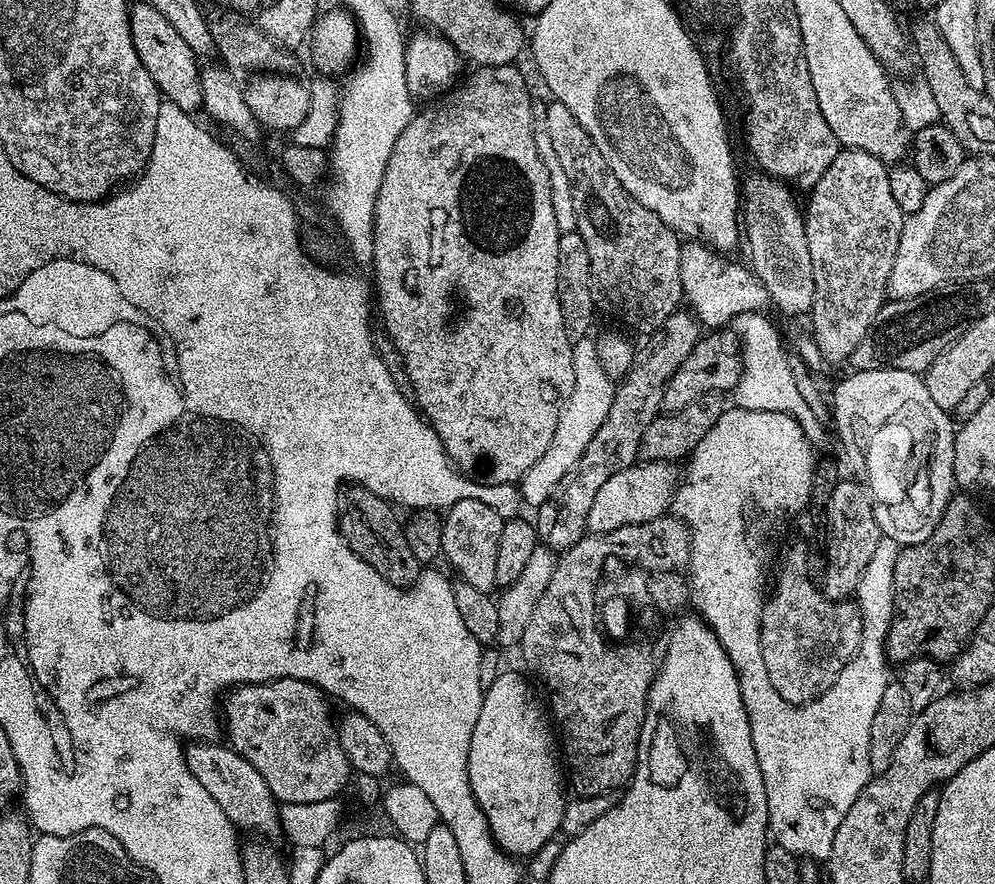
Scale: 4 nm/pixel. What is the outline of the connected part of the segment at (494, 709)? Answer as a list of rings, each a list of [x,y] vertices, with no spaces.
[[[501,671],[494,679],[494,684],[489,689],[483,691],[481,710],[479,711],[478,720],[474,726],[473,738],[471,738],[469,746],[469,780],[474,798],[480,803],[481,810],[488,820],[489,830],[492,832],[493,839],[511,857],[527,858],[534,855],[538,850],[542,850],[542,846],[546,846],[546,842],[553,840],[557,833],[560,832],[560,823],[564,817],[564,806],[566,803],[566,795],[564,796],[564,788],[566,792],[566,776],[562,771],[561,757],[558,755],[558,736],[554,731],[553,721],[550,719],[541,697],[539,700],[536,697],[535,690],[516,672]]]

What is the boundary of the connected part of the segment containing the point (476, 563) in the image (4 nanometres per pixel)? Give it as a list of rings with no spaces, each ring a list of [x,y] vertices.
[[[466,498],[454,502],[443,513],[442,556],[456,567],[456,576],[466,581],[474,590],[491,593],[496,588],[494,569],[498,567],[498,538],[502,538],[504,519],[483,502]]]

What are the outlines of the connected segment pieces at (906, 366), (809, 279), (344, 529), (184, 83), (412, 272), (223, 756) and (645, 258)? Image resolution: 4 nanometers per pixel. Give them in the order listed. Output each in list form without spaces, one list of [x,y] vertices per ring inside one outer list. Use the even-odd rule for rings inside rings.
[[[937,290],[914,298],[889,299],[874,314],[862,342],[852,351],[851,367],[870,371],[893,368],[923,374],[976,320],[978,309],[956,290]]]
[[[767,174],[755,175],[742,184],[742,232],[752,255],[750,268],[768,291],[768,299],[773,305],[776,303],[792,316],[799,312],[811,313],[815,282],[802,204],[796,201],[797,193],[785,181]]]
[[[345,487],[338,496],[338,532],[343,536],[344,543],[352,547],[352,553],[358,558],[362,558],[362,562],[366,562],[374,570],[378,570],[378,574],[382,574],[382,578],[386,578],[386,582],[407,590],[419,578],[422,566],[418,562],[418,558],[414,558],[414,554],[410,550],[410,542],[406,542],[401,517],[396,517],[395,511],[397,512],[397,509],[389,501],[383,500],[369,488]]]
[[[147,2],[133,3],[128,9],[130,22],[130,38],[134,42],[134,50],[138,50],[138,58],[142,58],[142,66],[146,66],[146,74],[154,78],[158,90],[167,100],[167,103],[185,114],[200,112],[204,98],[202,96],[202,82],[200,81],[201,61],[196,51],[186,46],[182,34],[166,22],[163,14],[158,14],[154,6]]]
[[[516,64],[477,67],[476,73],[468,81],[464,80],[452,88],[446,98],[425,107],[428,108],[425,112],[417,111],[394,144],[373,214],[370,268],[376,275],[374,296],[380,299],[383,331],[392,339],[394,346],[398,346],[408,371],[411,395],[424,419],[438,434],[448,459],[459,471],[487,484],[516,484],[523,480],[530,466],[534,466],[534,462],[538,462],[538,458],[542,458],[550,447],[554,430],[558,430],[558,418],[574,390],[574,342],[568,337],[558,294],[558,242],[561,230],[554,218],[554,202],[550,198],[550,174],[536,145],[538,120],[532,117],[532,96],[518,69]]]
[[[192,742],[185,749],[185,760],[188,768],[198,782],[212,792],[220,804],[224,805],[225,812],[232,816],[233,821],[240,821],[248,828],[259,834],[265,832],[279,833],[280,807],[275,796],[272,795],[270,786],[266,786],[266,778],[246,762],[231,746],[220,742]]]
[[[557,100],[549,105],[542,122],[550,133],[550,142],[554,142],[554,150],[558,150],[558,162],[562,162],[572,184],[576,231],[582,234],[586,250],[590,250],[596,307],[601,313],[609,312],[622,323],[651,334],[685,299],[679,266],[681,237],[618,182],[606,158],[602,158],[602,150],[594,146],[590,134],[586,134],[582,122],[570,114],[570,109]]]

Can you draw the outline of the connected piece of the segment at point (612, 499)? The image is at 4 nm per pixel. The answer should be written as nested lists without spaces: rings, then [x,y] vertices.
[[[645,460],[631,464],[626,470],[618,470],[598,489],[598,495],[590,506],[588,532],[599,534],[618,530],[631,524],[645,524],[665,515],[672,507],[672,497],[678,487],[677,465],[667,460]]]

